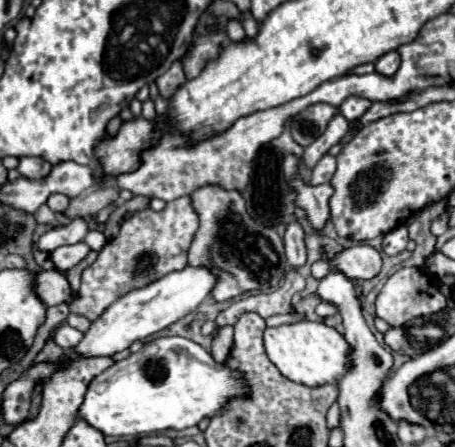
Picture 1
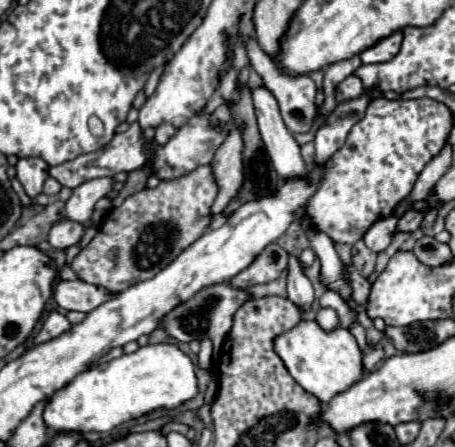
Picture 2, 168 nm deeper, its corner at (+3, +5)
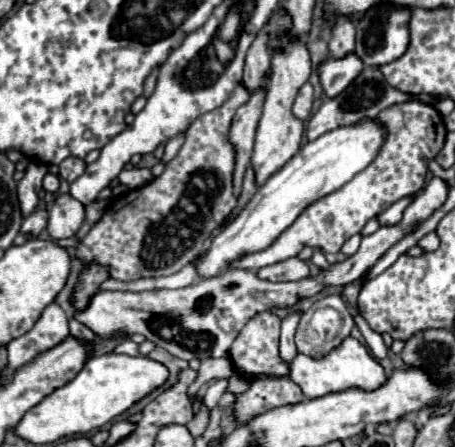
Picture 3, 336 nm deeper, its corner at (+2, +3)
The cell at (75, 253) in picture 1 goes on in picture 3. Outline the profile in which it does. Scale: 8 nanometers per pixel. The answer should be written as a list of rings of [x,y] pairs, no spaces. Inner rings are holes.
[[[59,194],[55,198],[53,208],[49,210],[47,230],[53,240],[71,238],[77,234],[83,220],[85,220],[85,206],[71,194]]]

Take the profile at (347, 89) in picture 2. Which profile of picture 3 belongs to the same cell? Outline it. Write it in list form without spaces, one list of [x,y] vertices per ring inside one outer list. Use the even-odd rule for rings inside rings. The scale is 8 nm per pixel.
[[[347,54],[343,58],[327,56],[327,60],[317,66],[319,84],[325,96],[335,98],[341,94],[359,76],[359,70],[363,70],[363,62],[357,54]]]

